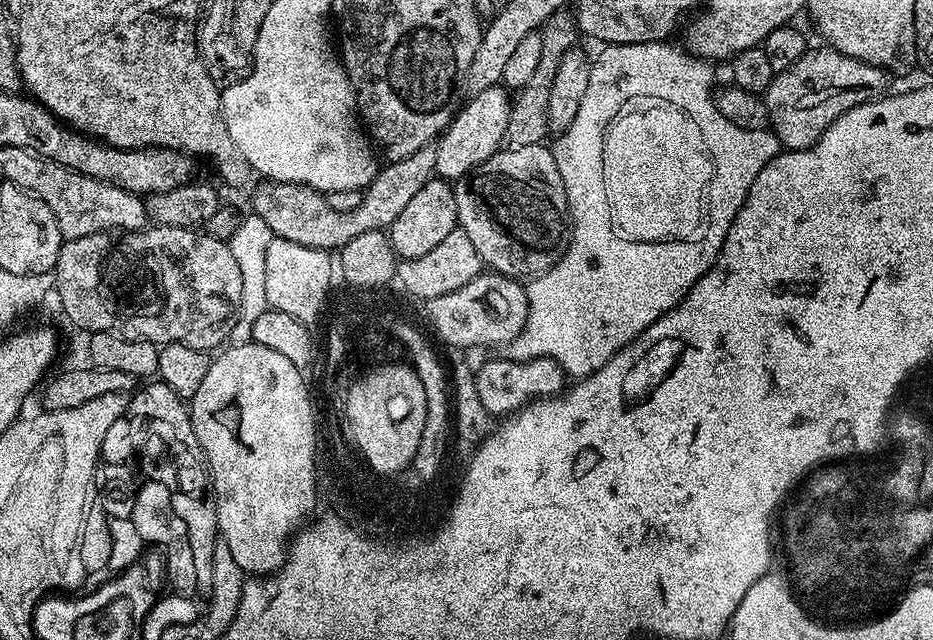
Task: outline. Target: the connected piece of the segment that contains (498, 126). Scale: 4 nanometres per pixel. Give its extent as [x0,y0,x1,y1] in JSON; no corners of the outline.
[435,86,512,182]

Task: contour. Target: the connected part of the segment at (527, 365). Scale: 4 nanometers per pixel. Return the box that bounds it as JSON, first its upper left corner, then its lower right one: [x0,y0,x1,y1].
[476,356,567,418]

